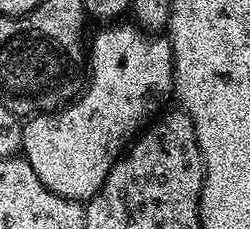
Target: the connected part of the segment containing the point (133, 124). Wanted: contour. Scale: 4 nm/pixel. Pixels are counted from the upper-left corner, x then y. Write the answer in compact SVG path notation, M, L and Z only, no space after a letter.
M125 22L102 26L105 28L94 37L93 44L91 39L87 47L87 67L93 70L93 76L90 79L88 76L81 94L56 111L32 116L21 128L21 151L31 169L35 169L35 177L39 177L51 193L64 199L93 199L103 181L107 181L107 173L111 173L114 163L126 150L125 139L132 140L142 130L141 122L152 120L162 110L161 102L168 95L170 98L173 91L173 46L168 38Z

